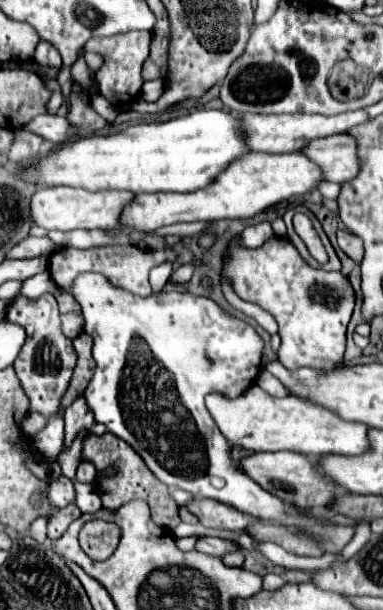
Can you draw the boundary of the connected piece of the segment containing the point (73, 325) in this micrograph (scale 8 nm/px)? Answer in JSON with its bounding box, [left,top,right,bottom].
[61,313,83,339]

